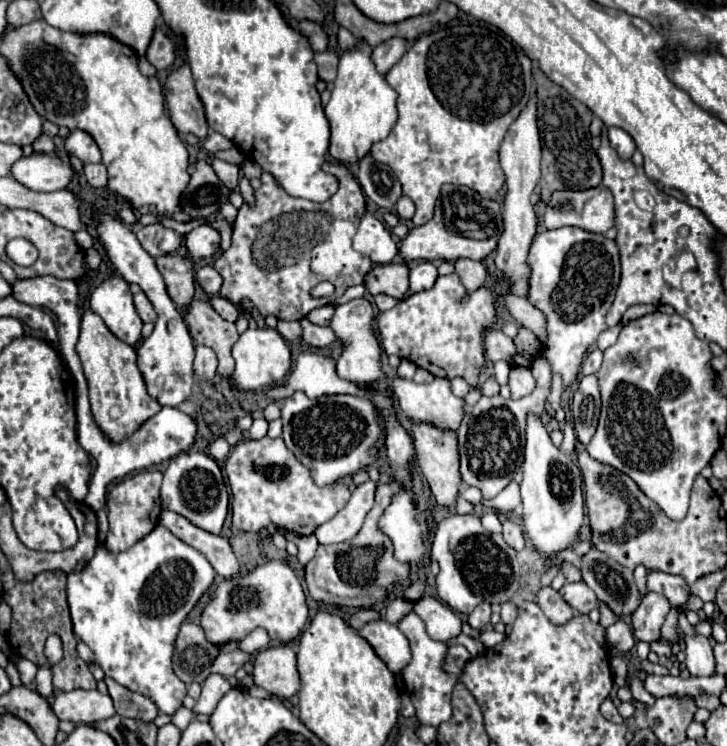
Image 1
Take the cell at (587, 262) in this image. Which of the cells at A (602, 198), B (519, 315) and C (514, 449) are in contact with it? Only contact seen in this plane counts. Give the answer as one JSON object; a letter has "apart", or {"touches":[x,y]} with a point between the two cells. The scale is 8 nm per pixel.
{"A":{"touches":[574,226]},"B":{"touches":[544,316]},"C":{"touches":[549,361]}}

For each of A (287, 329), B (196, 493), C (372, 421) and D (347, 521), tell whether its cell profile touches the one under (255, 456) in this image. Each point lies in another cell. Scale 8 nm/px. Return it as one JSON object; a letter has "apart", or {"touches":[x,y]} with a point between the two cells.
{"A":"apart","B":{"touches":[228,491]},"C":{"touches":[306,466]},"D":{"touches":[335,514]}}

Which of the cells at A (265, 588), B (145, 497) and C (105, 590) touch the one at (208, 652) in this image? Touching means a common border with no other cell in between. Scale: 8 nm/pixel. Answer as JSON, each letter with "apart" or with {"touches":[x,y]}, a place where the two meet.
{"A":{"touches":[206,637]},"B":"apart","C":{"touches":[172,655]}}

